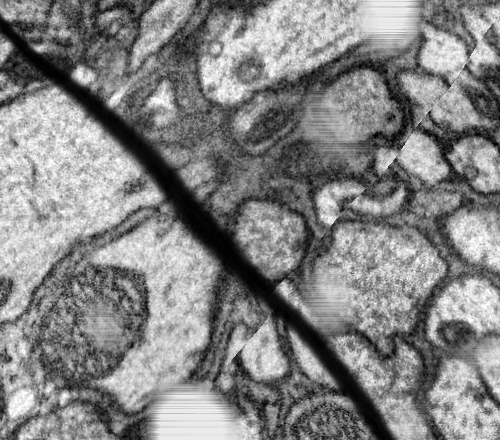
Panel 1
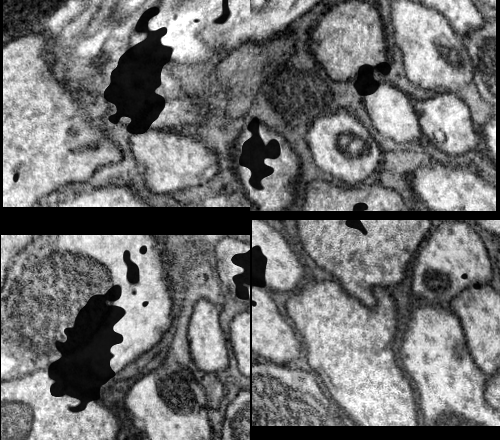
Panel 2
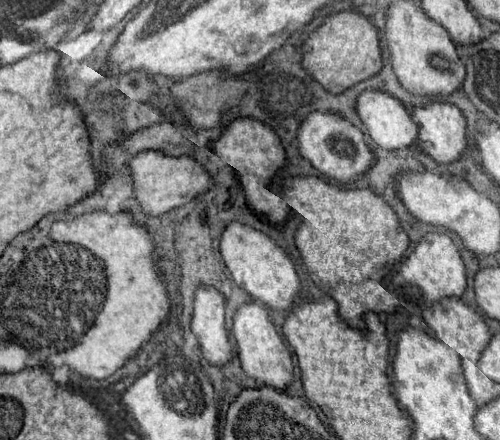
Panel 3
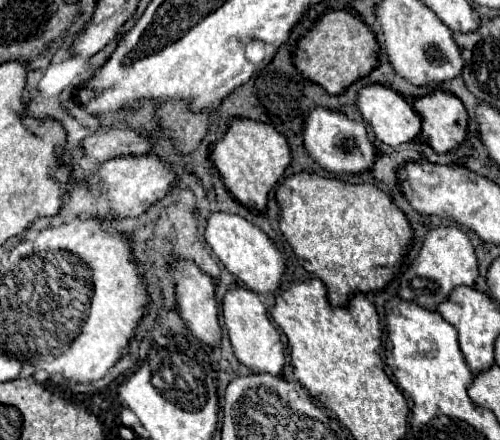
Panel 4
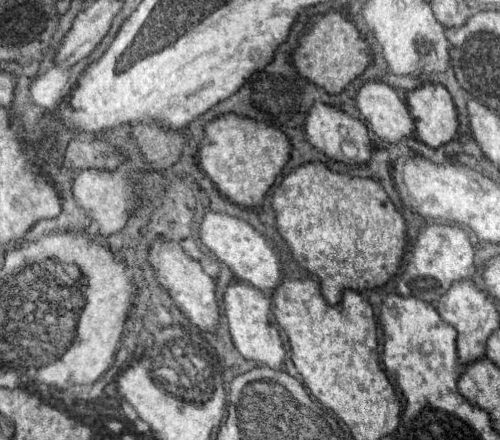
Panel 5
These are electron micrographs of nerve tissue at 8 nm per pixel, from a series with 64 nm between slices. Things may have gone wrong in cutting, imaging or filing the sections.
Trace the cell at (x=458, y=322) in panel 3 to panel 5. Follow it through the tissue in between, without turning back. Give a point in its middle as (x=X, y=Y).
(x=474, y=315)

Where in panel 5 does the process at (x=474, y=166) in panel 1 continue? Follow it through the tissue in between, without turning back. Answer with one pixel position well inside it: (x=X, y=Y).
(x=434, y=119)

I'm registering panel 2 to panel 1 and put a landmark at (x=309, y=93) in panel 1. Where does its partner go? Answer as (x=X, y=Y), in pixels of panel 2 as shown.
(x=310, y=23)

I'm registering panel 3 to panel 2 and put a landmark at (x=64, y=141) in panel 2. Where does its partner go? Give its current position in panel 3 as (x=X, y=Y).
(x=76, y=159)

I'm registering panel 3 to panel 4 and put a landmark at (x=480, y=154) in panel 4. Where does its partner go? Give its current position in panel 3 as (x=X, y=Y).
(x=472, y=161)

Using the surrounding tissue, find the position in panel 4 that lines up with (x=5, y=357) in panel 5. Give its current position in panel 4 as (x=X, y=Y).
(x=9, y=355)

